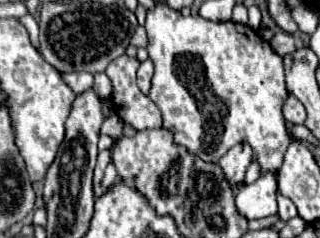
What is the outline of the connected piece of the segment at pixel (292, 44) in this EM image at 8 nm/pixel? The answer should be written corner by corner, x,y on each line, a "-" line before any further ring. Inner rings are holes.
283,31
275,33
275,35
269,39
269,45
273,47
273,51
275,51
279,57
285,57
285,55
289,55
289,53
295,53
297,49
303,47
301,39
295,39
293,35
283,33

